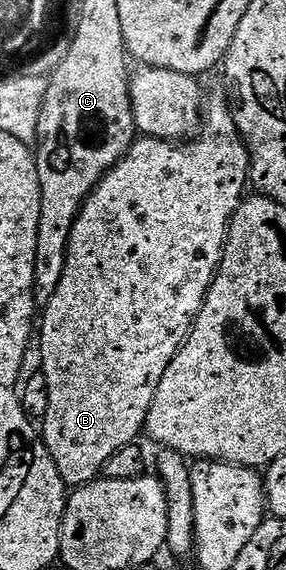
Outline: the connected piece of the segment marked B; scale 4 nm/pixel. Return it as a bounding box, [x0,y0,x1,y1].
[37,96,251,486]

